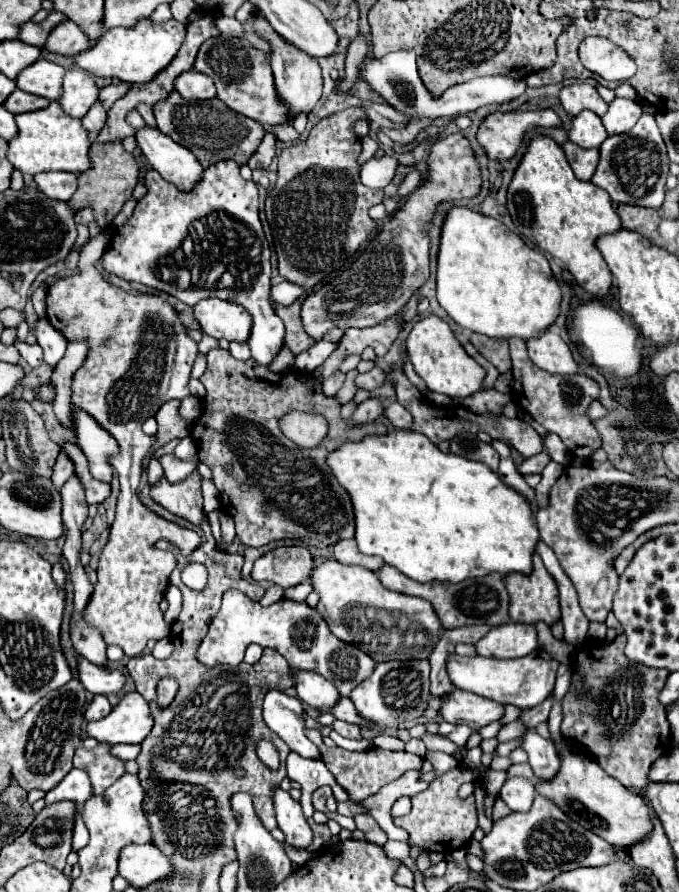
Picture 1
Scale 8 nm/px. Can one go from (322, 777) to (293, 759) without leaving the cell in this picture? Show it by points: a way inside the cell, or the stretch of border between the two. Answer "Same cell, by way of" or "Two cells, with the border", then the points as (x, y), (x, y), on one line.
Same cell, by way of (322, 771)

